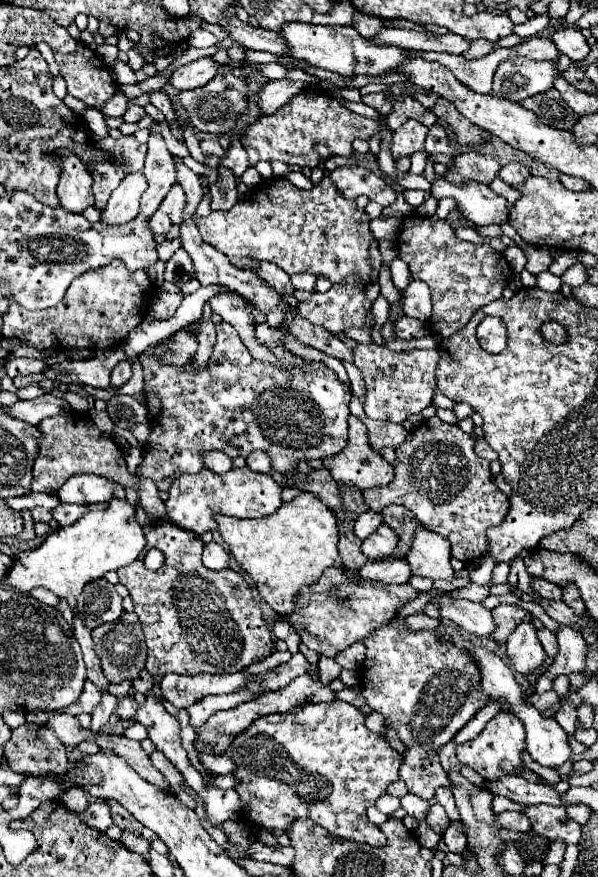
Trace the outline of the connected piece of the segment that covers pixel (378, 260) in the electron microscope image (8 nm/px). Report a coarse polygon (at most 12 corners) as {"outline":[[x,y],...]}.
{"outline":[[376,239],[371,242],[369,257],[373,267],[371,282],[377,283],[382,257]]}

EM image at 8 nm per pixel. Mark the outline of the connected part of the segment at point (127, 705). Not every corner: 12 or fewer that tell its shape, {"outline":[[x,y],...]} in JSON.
{"outline":[[133,697],[117,703],[117,715],[125,721],[133,719],[139,703]]}

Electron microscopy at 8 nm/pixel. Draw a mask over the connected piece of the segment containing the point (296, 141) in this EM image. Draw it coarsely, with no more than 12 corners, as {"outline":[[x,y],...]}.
{"outline":[[307,87],[241,139],[249,163],[317,167],[381,141],[361,117]]}

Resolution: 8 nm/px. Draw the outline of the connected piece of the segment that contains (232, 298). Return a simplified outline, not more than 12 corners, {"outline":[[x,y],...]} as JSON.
{"outline":[[239,295],[209,299],[225,323],[233,325],[255,359],[277,361],[257,345],[255,319]]}

